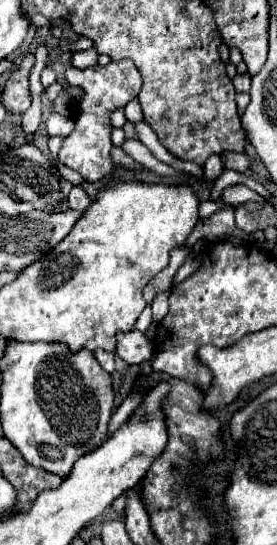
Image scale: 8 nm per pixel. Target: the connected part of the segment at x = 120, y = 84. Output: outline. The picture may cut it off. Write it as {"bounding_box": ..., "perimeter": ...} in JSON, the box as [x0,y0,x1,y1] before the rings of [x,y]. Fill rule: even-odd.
{"bounding_box":[58,60,142,182],"perimeter":[[[122,60],[122,62],[110,62],[108,66],[94,66],[86,70],[70,66],[66,70],[66,80],[70,82],[70,86],[84,88],[86,94],[84,100],[78,104],[80,112],[76,114],[76,128],[68,138],[64,138],[58,156],[64,166],[80,172],[84,180],[98,182],[106,174],[114,172],[114,164],[110,160],[110,148],[112,148],[110,112],[116,108],[124,108],[132,98],[138,96],[142,78],[130,60]]]}

